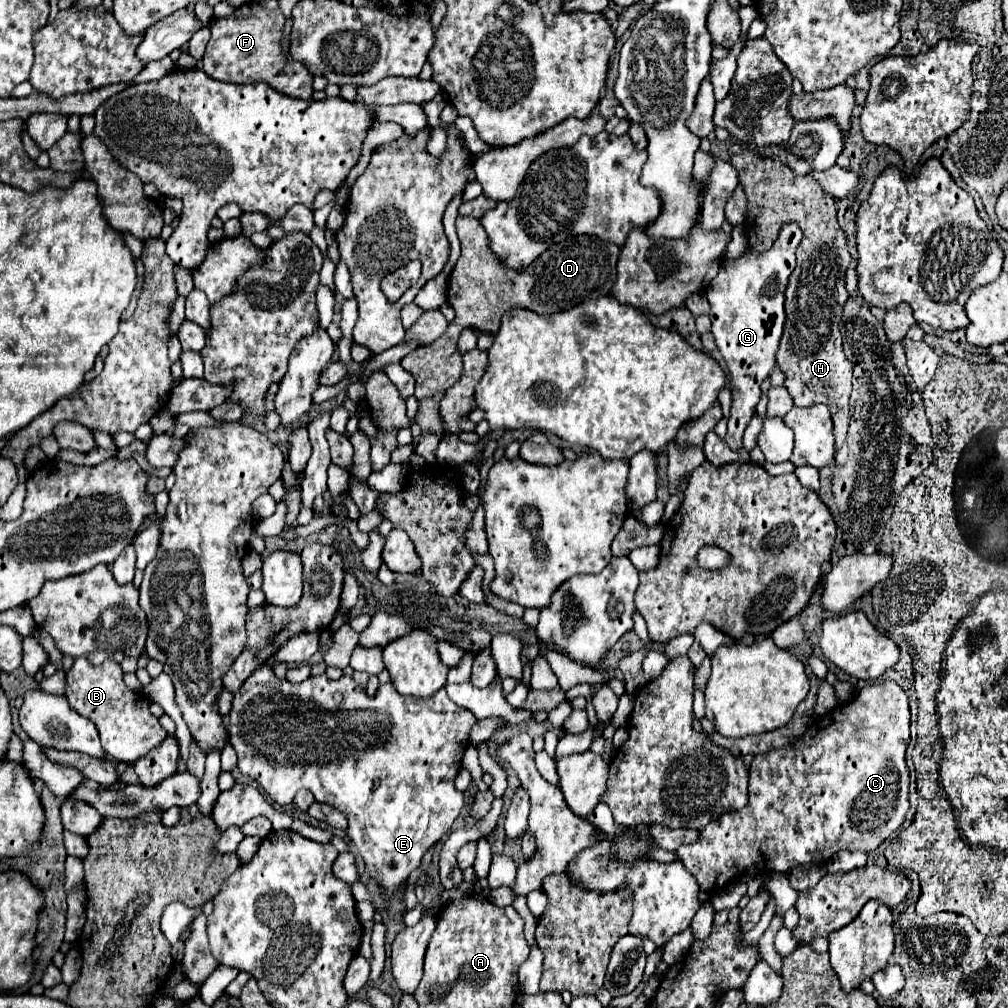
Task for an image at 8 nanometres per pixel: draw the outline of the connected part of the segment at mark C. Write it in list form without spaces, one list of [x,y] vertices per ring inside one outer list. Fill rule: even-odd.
[[[884,681],[884,683],[876,683],[876,685],[866,685],[864,689],[860,689],[850,701],[840,703],[838,707],[834,707],[826,717],[818,719],[816,723],[812,723],[804,735],[792,745],[792,747],[784,747],[784,749],[772,749],[768,753],[756,755],[752,765],[750,765],[750,775],[748,775],[748,791],[750,791],[750,801],[744,809],[740,811],[728,811],[724,813],[720,819],[708,823],[702,831],[700,831],[700,839],[694,845],[682,845],[676,855],[678,859],[684,863],[684,867],[696,877],[698,885],[702,891],[716,891],[726,887],[728,883],[738,881],[738,877],[744,875],[746,869],[754,869],[760,873],[772,873],[772,871],[788,871],[794,865],[824,865],[828,859],[832,859],[832,855],[836,855],[836,851],[864,851],[870,853],[874,851],[882,841],[886,841],[906,819],[906,813],[910,809],[908,803],[908,793],[910,793],[910,777],[908,777],[908,767],[904,761],[904,753],[910,741],[910,707],[908,707],[908,697],[904,693],[904,689],[894,683],[894,681]]]

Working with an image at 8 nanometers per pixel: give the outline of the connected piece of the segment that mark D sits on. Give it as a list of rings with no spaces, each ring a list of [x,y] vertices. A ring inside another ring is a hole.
[[[458,217],[456,229],[462,255],[448,281],[448,305],[452,305],[456,311],[454,323],[460,329],[472,327],[494,335],[498,331],[494,307],[502,311],[512,307],[528,307],[536,313],[558,313],[572,309],[586,299],[610,295],[616,283],[616,261],[620,247],[614,243],[604,243],[594,235],[576,235],[564,243],[556,243],[524,271],[508,271],[504,265],[500,265],[496,255],[492,255],[492,249],[488,247],[488,235],[484,227],[480,227],[478,219]],[[488,291],[496,291],[496,305],[488,303]]]

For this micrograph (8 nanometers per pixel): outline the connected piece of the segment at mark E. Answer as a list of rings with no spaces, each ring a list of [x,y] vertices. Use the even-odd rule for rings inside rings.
[[[266,665],[258,667],[244,681],[244,685],[240,687],[240,691],[234,695],[234,705],[232,705],[232,711],[230,711],[228,717],[230,717],[230,743],[232,743],[232,747],[238,753],[238,769],[240,769],[240,773],[250,775],[252,779],[256,779],[262,785],[262,789],[270,795],[270,799],[274,803],[288,805],[290,803],[290,791],[310,789],[320,803],[328,803],[328,805],[336,807],[348,819],[346,835],[350,837],[350,841],[360,851],[370,879],[380,887],[380,891],[386,893],[386,897],[390,901],[388,917],[396,919],[404,911],[404,907],[400,903],[398,889],[404,885],[404,881],[408,879],[408,875],[420,865],[424,853],[436,841],[444,839],[444,835],[450,831],[454,819],[460,815],[460,811],[464,807],[464,793],[454,787],[454,779],[456,779],[456,775],[460,771],[460,761],[462,761],[462,755],[464,755],[464,751],[468,747],[468,733],[470,733],[470,727],[474,725],[476,717],[468,709],[456,705],[448,697],[446,689],[440,689],[440,691],[436,691],[430,697],[408,697],[408,695],[400,695],[394,689],[392,683],[386,683],[386,685],[378,687],[378,691],[376,691],[374,697],[368,697],[366,689],[360,687],[360,685],[356,685],[354,679],[352,679],[352,675],[342,675],[338,681],[330,681],[326,675],[318,675],[318,677],[310,677],[310,679],[298,683],[298,685],[292,685],[288,679],[278,679],[274,675],[274,671],[270,671]]]

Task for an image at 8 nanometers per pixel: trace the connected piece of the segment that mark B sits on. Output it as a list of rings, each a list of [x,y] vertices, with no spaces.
[[[74,659],[72,669],[66,673],[66,697],[74,711],[88,717],[102,739],[102,747],[108,757],[116,761],[134,763],[148,755],[148,751],[160,747],[168,737],[160,721],[150,713],[150,701],[140,691],[130,691],[122,681],[122,669],[118,663],[108,659],[100,667],[88,663],[88,659]]]

